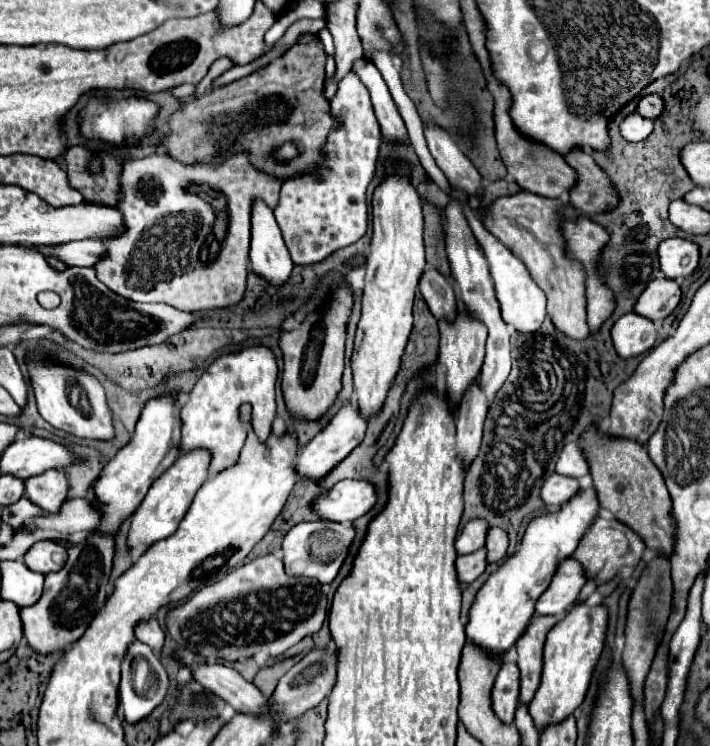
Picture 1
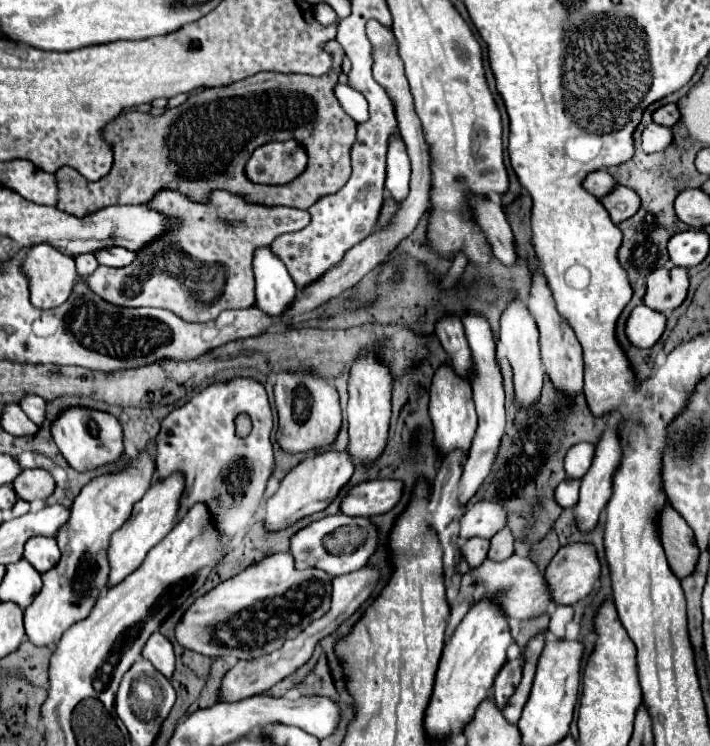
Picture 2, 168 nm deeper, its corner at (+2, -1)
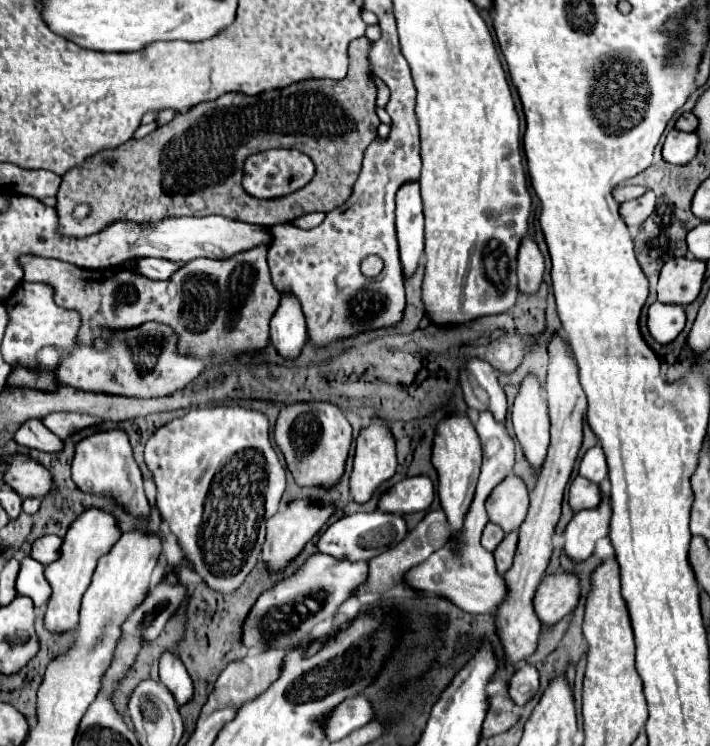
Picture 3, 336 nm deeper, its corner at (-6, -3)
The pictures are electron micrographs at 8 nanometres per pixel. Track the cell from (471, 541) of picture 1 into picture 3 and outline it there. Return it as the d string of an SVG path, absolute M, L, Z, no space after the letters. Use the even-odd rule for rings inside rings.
M509 475L493 489L485 501L485 507L491 523L499 525L505 533L517 531L525 521L529 509L529 493L525 489L525 483L519 477Z

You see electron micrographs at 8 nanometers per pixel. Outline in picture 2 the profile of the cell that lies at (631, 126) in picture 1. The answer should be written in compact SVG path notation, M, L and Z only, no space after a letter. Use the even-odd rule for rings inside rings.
M651 123L643 131L643 151L645 153L659 153L659 151L667 149L667 145L671 145L671 141L673 141L673 133L669 127Z

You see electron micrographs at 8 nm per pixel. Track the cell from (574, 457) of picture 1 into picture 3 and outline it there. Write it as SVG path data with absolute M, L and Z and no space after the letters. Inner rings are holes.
M601 445L591 447L579 465L579 475L593 481L593 483L603 483L607 479L607 461Z

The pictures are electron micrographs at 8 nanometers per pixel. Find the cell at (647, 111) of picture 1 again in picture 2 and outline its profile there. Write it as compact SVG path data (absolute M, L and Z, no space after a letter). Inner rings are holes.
M673 103L663 105L661 109L657 109L657 111L653 113L653 121L655 121L655 123L661 123L661 125L665 125L665 127L673 127L673 125L679 121L679 117L681 117L681 113L679 113L677 105L673 105Z

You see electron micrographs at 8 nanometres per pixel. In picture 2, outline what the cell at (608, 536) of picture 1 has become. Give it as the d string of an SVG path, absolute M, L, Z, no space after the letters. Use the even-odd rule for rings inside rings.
M573 543L557 551L557 555L547 565L543 577L545 577L545 583L549 585L549 597L555 605L575 605L579 599L591 593L595 581L599 579L599 573L601 573L601 565L597 561L595 547L587 543Z

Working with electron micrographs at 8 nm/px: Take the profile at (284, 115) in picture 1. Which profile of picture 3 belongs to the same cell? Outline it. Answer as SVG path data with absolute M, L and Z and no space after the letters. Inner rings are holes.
M359 37L349 43L349 73L341 81L333 79L309 79L299 81L283 89L265 91L259 95L245 93L225 93L215 101L203 101L191 107L185 113L177 113L175 119L163 127L157 127L143 139L129 139L117 149L107 149L93 155L85 165L73 167L63 175L63 183L57 193L57 215L59 231L67 237L87 237L103 227L111 225L117 219L127 221L159 221L171 215L221 215L233 221L253 223L261 227L273 227L277 223L289 223L295 217L301 217L311 211L331 211L343 205L361 171L363 151L375 139L379 117L375 115L375 85L369 79L367 63L369 41ZM291 147L309 155L317 167L317 175L299 191L277 197L277 199L257 199L251 197L243 185L243 163L249 155ZM77 205L89 205L89 215L85 219L75 219L73 209Z

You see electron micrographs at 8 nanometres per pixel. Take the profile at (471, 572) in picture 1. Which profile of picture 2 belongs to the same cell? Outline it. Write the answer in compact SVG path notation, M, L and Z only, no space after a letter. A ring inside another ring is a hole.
M471 537L463 543L463 555L465 555L465 561L471 565L471 567L477 567L481 565L485 559L487 559L487 551L489 551L489 539L483 539L483 537Z

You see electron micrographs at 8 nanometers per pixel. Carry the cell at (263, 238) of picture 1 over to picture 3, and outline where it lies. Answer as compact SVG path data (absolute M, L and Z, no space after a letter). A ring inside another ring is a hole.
M281 293L281 303L271 317L271 341L283 357L297 357L307 339L305 315L295 295Z

